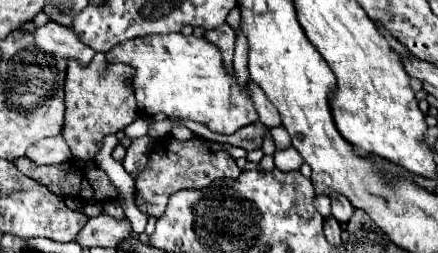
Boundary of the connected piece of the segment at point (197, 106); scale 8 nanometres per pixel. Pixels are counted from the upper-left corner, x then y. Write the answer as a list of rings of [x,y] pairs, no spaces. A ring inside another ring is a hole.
[[[182,32],[142,36],[114,46],[106,58],[108,62],[124,62],[136,68],[132,84],[138,108],[144,116],[162,112],[174,120],[190,118],[218,134],[234,134],[236,130],[258,122],[250,88],[240,88],[234,72],[226,70],[218,48],[204,36],[184,36]]]

